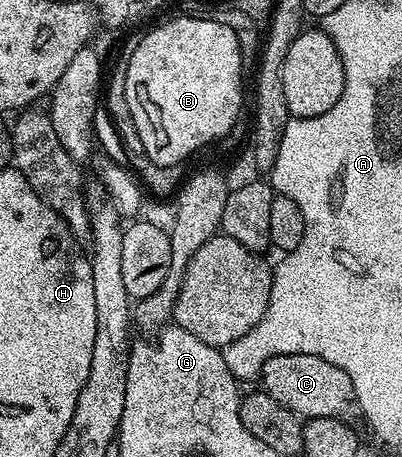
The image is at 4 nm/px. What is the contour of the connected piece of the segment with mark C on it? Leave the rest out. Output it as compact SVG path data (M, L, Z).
M304 353L277 355L265 363L261 374L262 381L262 392L273 395L273 399L277 399L282 405L289 407L289 411L293 411L301 419L336 417L338 421L350 422L351 416L359 413L359 400L356 399L353 391L353 379L349 379L349 375L345 375L345 371L341 371L341 367L337 367L333 363L325 363L325 359L321 359L317 355L305 355Z

